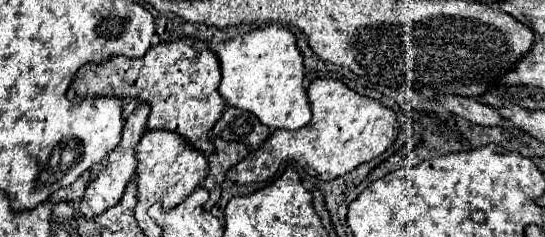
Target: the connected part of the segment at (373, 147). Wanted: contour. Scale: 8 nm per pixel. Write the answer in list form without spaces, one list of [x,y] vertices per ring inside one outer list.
[[[316,79],[310,83],[306,93],[312,109],[310,123],[298,131],[274,131],[268,143],[256,151],[250,151],[236,167],[226,173],[228,179],[232,179],[236,185],[248,185],[256,181],[262,183],[266,177],[272,177],[278,171],[280,163],[294,161],[310,177],[332,181],[356,169],[360,163],[382,155],[400,133],[400,125],[392,109],[384,107],[380,101],[350,91],[340,81]]]

